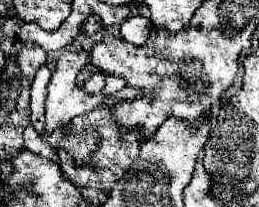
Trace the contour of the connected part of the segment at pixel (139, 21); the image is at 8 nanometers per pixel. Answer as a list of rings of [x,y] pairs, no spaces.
[[[131,16],[131,18],[127,18],[121,24],[121,36],[127,42],[135,44],[135,46],[145,46],[152,28],[153,24],[149,18],[145,18],[145,16]]]

